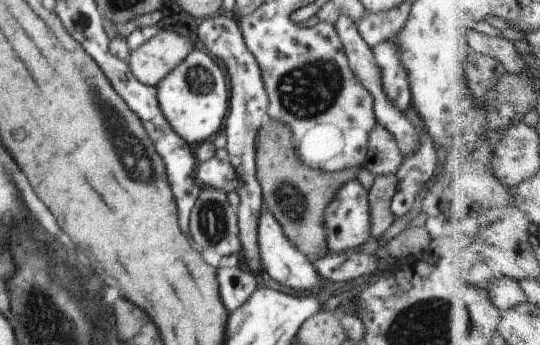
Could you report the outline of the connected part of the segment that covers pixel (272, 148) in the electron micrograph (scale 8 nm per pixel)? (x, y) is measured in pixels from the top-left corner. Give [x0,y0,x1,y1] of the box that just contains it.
[255,118,363,261]

